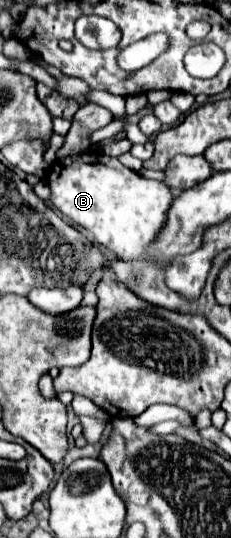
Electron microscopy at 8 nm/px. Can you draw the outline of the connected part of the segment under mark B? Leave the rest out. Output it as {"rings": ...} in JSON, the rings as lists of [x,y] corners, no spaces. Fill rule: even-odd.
{"rings":[[[79,154],[73,160],[57,160],[49,168],[51,204],[71,220],[85,228],[93,240],[123,260],[147,260],[151,242],[167,224],[167,210],[175,198],[169,186],[157,180],[147,180],[141,174],[123,166],[117,158],[95,154]]]}

